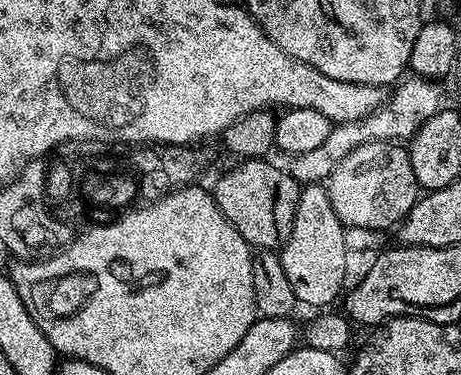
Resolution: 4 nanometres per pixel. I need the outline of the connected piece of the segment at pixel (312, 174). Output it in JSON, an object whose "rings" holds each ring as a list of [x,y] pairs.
{"rings":[[[410,76],[399,81],[382,106],[376,108],[376,112],[372,112],[360,120],[331,125],[328,140],[324,140],[324,144],[320,144],[320,148],[315,148],[314,151],[307,154],[293,155],[288,163],[290,175],[300,184],[318,184],[329,178],[330,173],[336,168],[336,164],[340,164],[340,160],[344,160],[344,156],[348,156],[348,152],[352,152],[352,148],[360,148],[360,144],[397,143],[399,140],[413,138],[416,131],[424,124],[424,120],[428,120],[428,116],[443,109],[442,90],[438,86],[441,85],[437,81],[417,76]]]}

